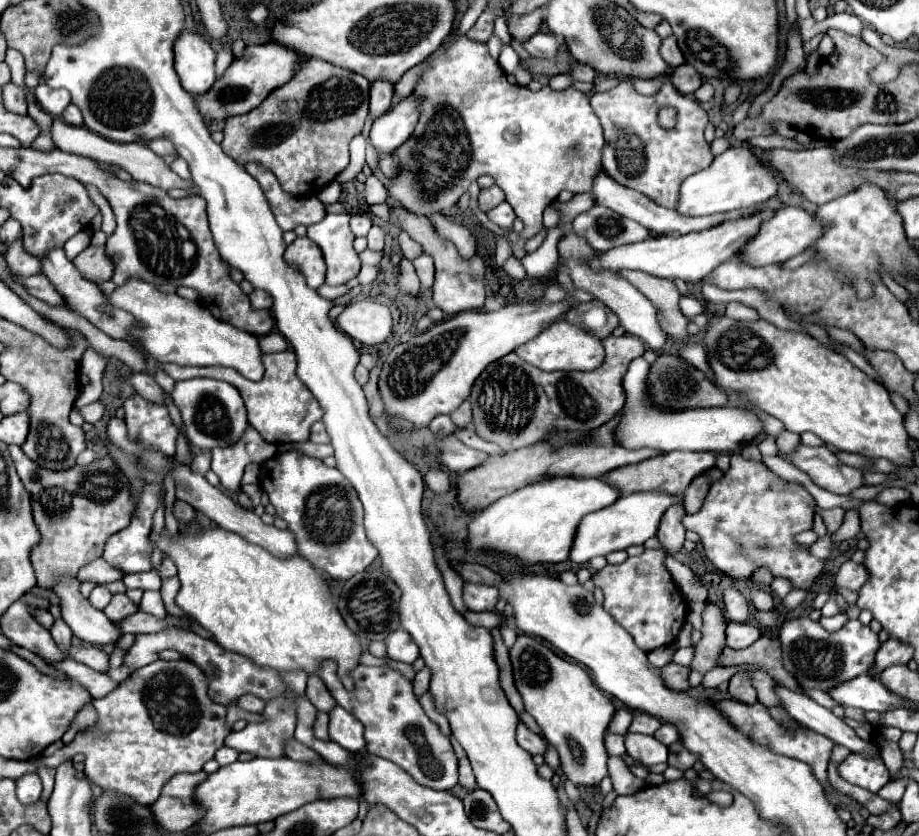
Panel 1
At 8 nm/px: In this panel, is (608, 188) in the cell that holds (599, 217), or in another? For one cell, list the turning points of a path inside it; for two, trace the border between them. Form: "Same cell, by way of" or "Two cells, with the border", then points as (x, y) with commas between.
Two cells, with the border (596, 205), (604, 206), (625, 218), (639, 222), (639, 224), (646, 226), (651, 232), (654, 232), (654, 235)

